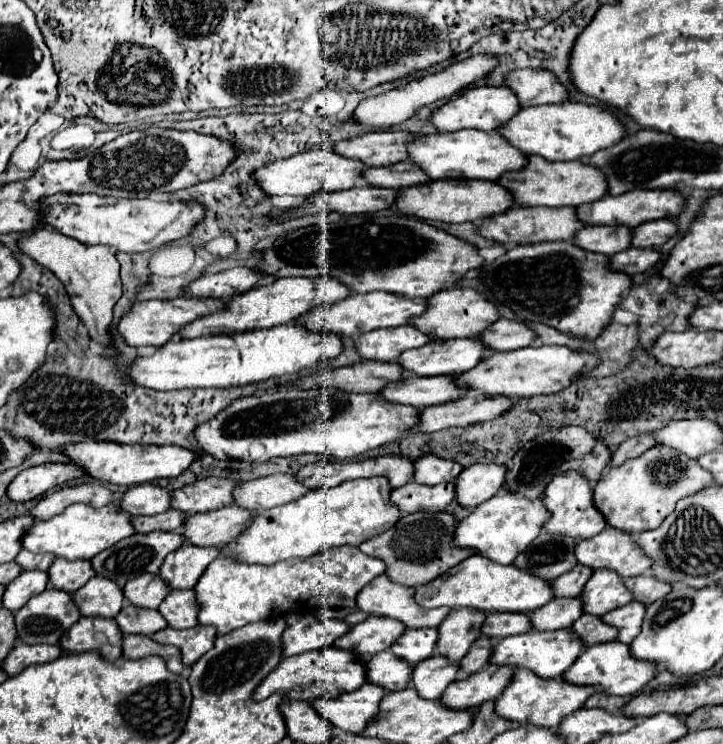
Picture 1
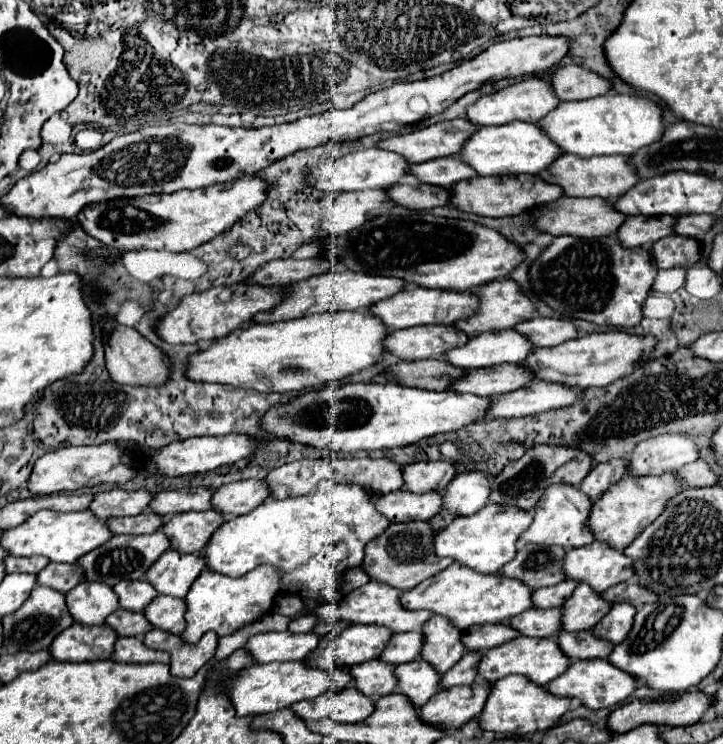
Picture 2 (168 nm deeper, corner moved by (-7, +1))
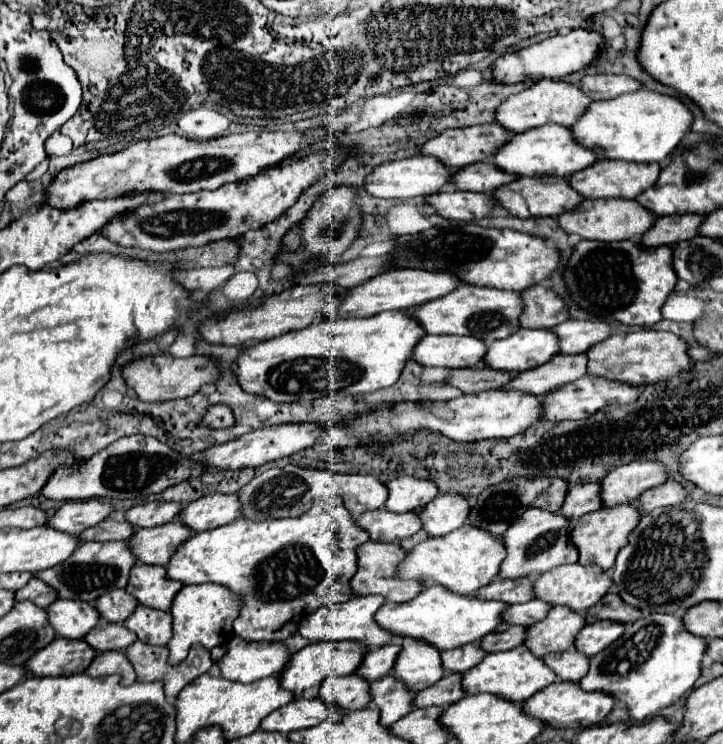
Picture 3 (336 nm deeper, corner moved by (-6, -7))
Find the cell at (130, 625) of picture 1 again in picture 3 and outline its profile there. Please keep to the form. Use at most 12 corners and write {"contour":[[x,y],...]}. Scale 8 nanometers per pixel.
{"contour":[[100,620],[84,640],[96,650],[124,650],[136,642],[122,624]]}

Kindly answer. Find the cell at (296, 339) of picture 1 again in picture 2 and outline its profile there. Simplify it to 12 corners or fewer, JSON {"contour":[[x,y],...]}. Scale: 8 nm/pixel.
{"contour":[[367,310],[249,324],[189,354],[185,376],[301,392],[375,364]]}

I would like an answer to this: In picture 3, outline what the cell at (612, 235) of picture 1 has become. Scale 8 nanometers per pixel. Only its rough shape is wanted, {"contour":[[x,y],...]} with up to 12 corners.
{"contour":[[662,216],[642,236],[648,248],[698,236],[706,216]]}

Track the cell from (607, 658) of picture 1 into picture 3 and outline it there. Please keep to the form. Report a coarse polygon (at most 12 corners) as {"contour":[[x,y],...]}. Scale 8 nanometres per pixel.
{"contour":[[554,682],[522,704],[552,728],[590,728],[614,708],[604,692]]}

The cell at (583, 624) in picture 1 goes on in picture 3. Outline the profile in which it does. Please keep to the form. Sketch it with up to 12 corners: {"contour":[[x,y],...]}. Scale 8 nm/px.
{"contour":[[576,648],[554,652],[544,664],[564,682],[578,682],[590,660]]}

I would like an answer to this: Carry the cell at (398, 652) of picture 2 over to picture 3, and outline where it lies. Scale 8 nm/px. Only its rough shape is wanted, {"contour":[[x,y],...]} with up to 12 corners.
{"contour":[[398,644],[368,650],[354,670],[356,676],[374,682],[388,676]]}

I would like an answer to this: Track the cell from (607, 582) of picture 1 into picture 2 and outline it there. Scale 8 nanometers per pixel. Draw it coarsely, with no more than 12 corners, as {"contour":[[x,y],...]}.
{"contour":[[579,584],[563,604],[563,630],[593,628],[613,604]]}

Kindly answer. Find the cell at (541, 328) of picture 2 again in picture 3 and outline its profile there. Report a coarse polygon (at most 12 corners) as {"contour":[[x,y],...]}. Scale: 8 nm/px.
{"contour":[[606,320],[556,326],[560,354],[578,354],[606,340]]}

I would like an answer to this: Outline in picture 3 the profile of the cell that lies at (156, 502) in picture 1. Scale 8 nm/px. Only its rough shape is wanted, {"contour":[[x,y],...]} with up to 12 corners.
{"contour":[[98,500],[66,502],[48,528],[78,536],[112,512]]}

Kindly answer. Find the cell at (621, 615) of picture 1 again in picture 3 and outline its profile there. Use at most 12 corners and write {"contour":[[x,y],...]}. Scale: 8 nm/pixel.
{"contour":[[598,620],[578,632],[574,646],[594,656],[618,640],[624,624]]}

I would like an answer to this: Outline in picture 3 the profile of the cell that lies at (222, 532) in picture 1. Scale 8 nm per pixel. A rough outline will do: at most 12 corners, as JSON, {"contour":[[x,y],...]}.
{"contour":[[178,520],[140,528],[128,548],[136,562],[164,566],[192,536]]}

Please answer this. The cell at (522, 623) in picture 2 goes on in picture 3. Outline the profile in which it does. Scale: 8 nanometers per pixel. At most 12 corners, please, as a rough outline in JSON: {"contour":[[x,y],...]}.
{"contour":[[502,624],[480,640],[488,654],[524,644],[524,626]]}

